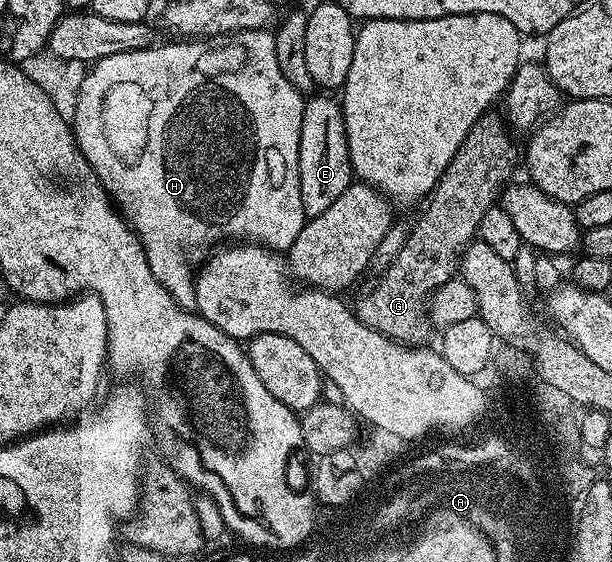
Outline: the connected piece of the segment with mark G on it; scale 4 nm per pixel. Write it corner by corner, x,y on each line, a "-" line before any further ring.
488,110
468,130
464,142
456,150
452,162
443,170
442,177
438,180
433,192
425,201
426,209
422,217
413,221
413,228
404,248
397,254
396,260
384,269
377,277
375,284
370,288
370,296
362,296
358,301
353,301
352,311
360,322
369,328
376,329
380,334
395,340
398,344
407,346
422,346
432,333
432,325
428,315
428,301
430,295
444,282
455,279
460,268
460,257
466,251
467,244
477,237
480,218
488,214
488,210
495,207
496,201
501,197
503,188
511,183
514,167
520,164
520,148
514,145
511,129
505,119
498,116
494,110

